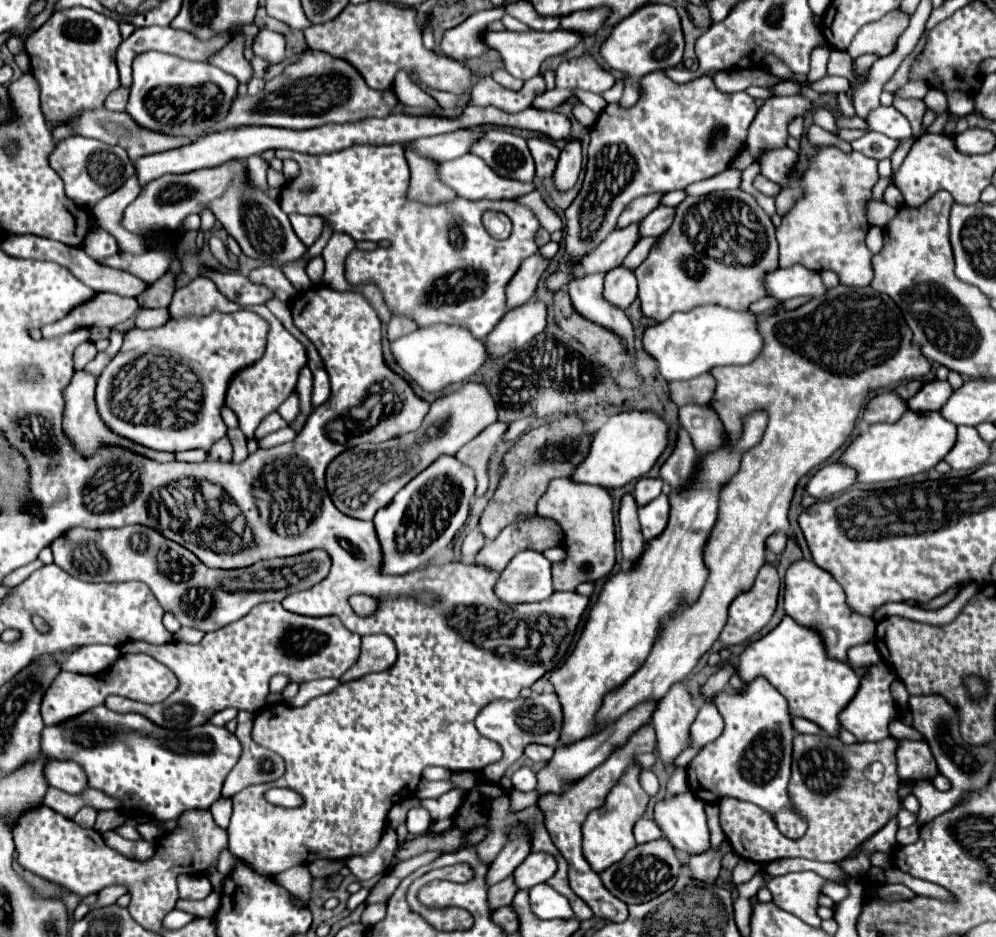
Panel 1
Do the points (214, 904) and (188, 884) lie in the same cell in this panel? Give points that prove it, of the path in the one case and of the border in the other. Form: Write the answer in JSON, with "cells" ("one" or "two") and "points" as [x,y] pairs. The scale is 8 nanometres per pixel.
{"cells":"two","points":[[179,898],[184,900],[203,900],[207,898],[214,889]]}

